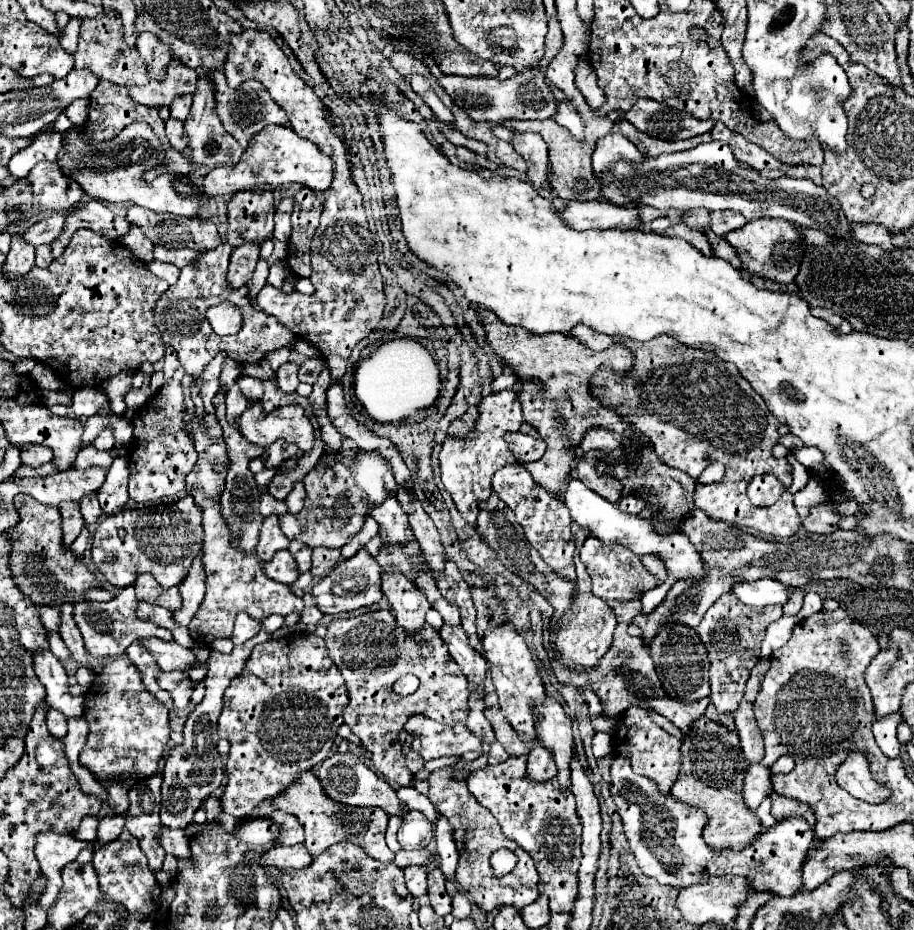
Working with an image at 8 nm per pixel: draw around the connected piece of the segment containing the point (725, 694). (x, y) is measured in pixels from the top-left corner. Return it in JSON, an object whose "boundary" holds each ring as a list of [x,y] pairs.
{"boundary":[[[728,592],[718,598],[708,612],[704,614],[702,622],[698,624],[696,632],[706,644],[710,654],[710,684],[712,684],[712,704],[720,714],[734,714],[738,710],[738,702],[744,696],[744,684],[748,680],[750,670],[760,658],[760,644],[764,638],[764,630],[772,620],[782,616],[782,606],[746,606],[738,602],[738,598]]]}

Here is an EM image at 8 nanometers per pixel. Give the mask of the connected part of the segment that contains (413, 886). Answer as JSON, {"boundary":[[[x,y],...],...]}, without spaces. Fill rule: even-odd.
{"boundary":[[[406,866],[406,886],[414,898],[426,894],[426,868],[424,866]]]}

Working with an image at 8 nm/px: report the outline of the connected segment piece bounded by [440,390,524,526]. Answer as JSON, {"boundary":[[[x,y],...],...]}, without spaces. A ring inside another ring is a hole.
{"boundary":[[[502,390],[490,396],[484,396],[480,402],[480,414],[474,424],[474,428],[466,436],[446,436],[440,452],[440,472],[442,472],[442,484],[450,492],[456,508],[460,514],[468,520],[470,526],[476,526],[480,508],[478,500],[486,502],[490,498],[490,478],[492,474],[506,466],[514,464],[516,458],[512,452],[506,452],[506,444],[502,434],[508,430],[518,430],[522,424],[522,410],[518,400],[514,398],[514,390]]]}

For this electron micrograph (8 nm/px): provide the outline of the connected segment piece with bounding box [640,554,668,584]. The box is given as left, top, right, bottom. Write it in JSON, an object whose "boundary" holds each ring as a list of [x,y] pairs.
{"boundary":[[[646,554],[646,556],[640,556],[640,560],[642,560],[642,564],[646,566],[646,570],[654,576],[654,578],[658,578],[660,580],[660,584],[668,578],[668,574],[666,574],[666,566],[664,566],[664,562],[660,560],[660,558],[656,558],[654,554]]]}

